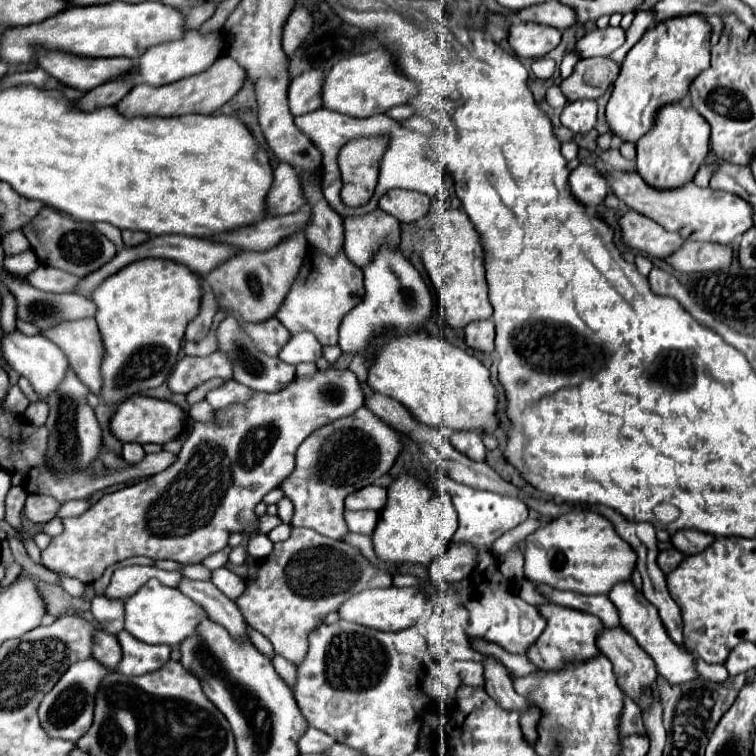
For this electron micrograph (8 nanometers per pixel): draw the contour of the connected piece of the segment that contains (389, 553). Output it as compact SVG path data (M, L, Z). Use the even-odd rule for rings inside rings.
M399 476L389 486L389 498L379 514L375 532L371 534L375 556L387 566L421 564L429 566L439 558L457 530L457 512L447 496L431 492L431 484L421 482L415 476Z

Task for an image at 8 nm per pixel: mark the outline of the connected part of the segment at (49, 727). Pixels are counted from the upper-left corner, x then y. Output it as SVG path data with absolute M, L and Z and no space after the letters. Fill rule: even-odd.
M85 658L85 660L71 664L69 670L61 676L61 680L53 686L53 690L43 698L39 706L39 720L41 720L43 730L53 738L77 742L79 736L83 736L83 732L87 732L87 728L91 726L95 696L107 672L109 670L95 658Z

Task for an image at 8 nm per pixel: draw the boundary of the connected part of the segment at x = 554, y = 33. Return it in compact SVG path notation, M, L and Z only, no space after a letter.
M513 22L509 30L509 44L519 58L537 60L551 52L561 42L561 32L551 26L535 22Z

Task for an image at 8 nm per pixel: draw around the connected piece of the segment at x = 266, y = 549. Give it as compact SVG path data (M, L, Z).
M257 532L249 536L247 552L249 552L253 558L265 558L271 550L273 550L273 542L271 542L267 536L257 534Z

